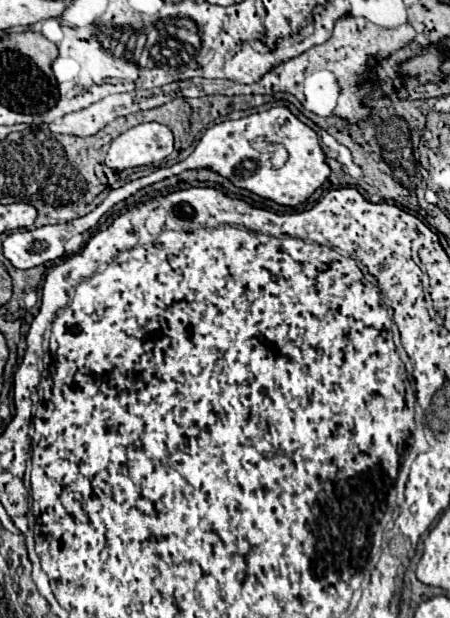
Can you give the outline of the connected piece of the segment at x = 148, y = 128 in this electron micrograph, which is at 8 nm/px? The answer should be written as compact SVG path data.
M160 122L138 124L120 134L106 154L106 166L120 172L138 166L160 164L174 150L174 136Z

